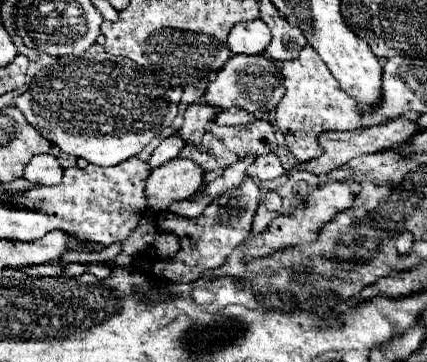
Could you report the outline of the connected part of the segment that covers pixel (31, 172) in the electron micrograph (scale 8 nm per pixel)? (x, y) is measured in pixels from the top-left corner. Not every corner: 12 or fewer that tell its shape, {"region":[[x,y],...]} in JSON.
{"region":[[37,155],[23,179],[59,185],[63,169],[53,155]]}

